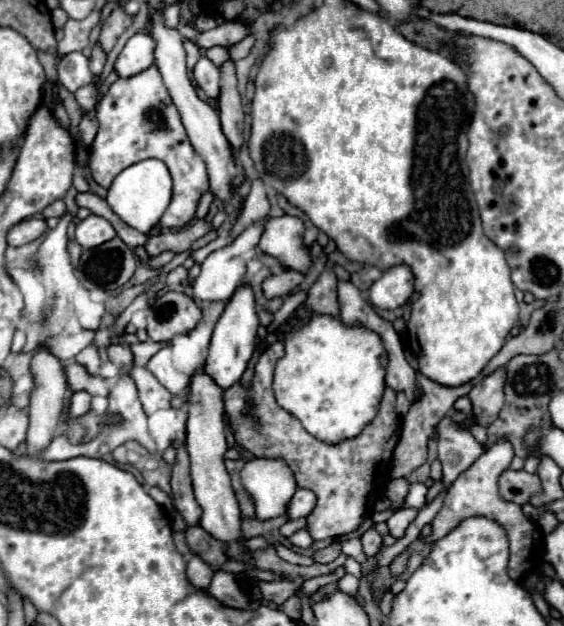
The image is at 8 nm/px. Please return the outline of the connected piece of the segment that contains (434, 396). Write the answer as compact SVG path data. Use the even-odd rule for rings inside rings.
M419 374L419 384L423 388L423 396L411 404L411 410L407 412L407 416L403 418L403 426L401 426L401 438L397 442L397 448L393 452L393 460L391 460L391 476L393 478L401 478L401 476L409 476L415 468L419 468L425 460L427 460L427 440L433 436L435 432L435 426L437 422L453 408L455 400L461 398L461 396L467 396L471 386L475 384L477 380L469 382L469 384L463 384L463 386L457 386L457 388L447 388L447 386L441 386L425 376Z

